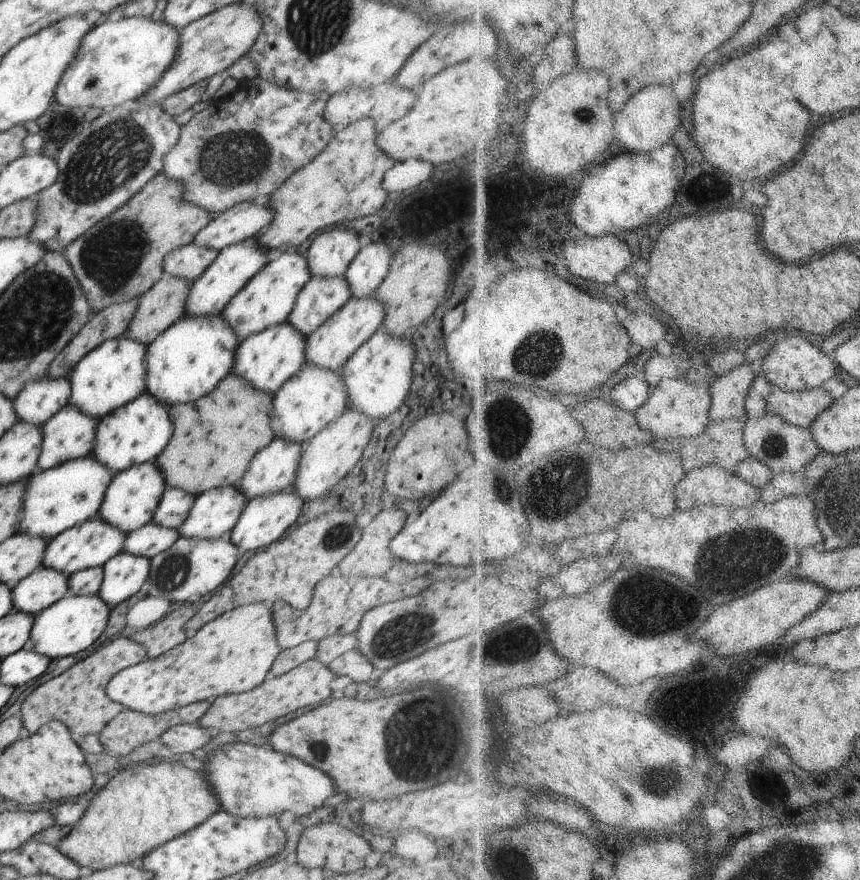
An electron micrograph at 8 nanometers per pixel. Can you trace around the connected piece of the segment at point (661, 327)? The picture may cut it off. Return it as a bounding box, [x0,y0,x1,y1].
[623,313,668,351]

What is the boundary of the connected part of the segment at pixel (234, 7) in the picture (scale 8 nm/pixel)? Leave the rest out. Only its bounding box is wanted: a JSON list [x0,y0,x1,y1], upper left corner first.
[138,1,263,104]

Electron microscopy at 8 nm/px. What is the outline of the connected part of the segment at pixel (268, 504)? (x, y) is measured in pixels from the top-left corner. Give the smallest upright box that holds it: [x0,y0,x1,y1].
[229,489,305,552]

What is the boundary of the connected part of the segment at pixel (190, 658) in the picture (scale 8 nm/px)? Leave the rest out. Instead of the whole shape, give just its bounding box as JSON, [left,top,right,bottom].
[105,604,280,715]

